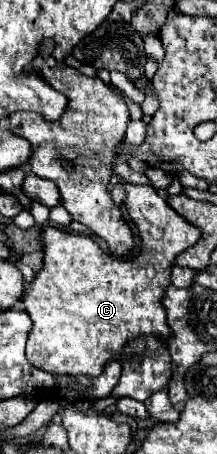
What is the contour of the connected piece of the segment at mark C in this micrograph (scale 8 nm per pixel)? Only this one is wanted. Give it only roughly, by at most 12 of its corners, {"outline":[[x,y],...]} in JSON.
{"outline":[[126,184],[142,254],[122,262],[48,226],[22,296],[26,358],[98,376],[138,336],[200,240],[152,186]]}

